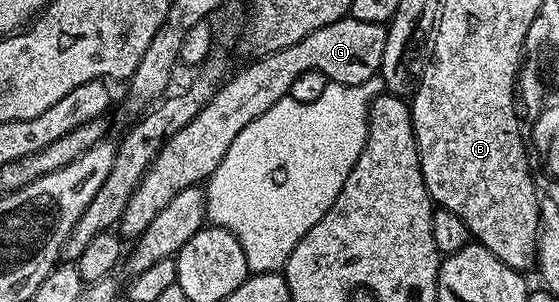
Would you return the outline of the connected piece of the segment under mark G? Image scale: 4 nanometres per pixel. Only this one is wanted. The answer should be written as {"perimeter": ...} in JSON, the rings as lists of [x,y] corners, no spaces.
{"perimeter":[[[345,16],[334,24],[326,24],[326,28],[318,28],[318,32],[310,32],[310,36],[298,40],[298,44],[290,44],[290,48],[282,48],[278,52],[267,54],[265,58],[249,61],[250,64],[245,70],[240,70],[237,74],[235,71],[217,90],[216,95],[209,100],[206,108],[202,108],[202,112],[194,116],[194,120],[190,120],[186,128],[180,128],[174,136],[170,136],[170,140],[166,140],[166,144],[158,152],[156,159],[148,166],[148,171],[144,173],[144,179],[138,184],[134,196],[130,196],[130,204],[126,204],[126,212],[120,217],[118,223],[119,233],[125,239],[139,238],[140,233],[150,224],[150,220],[154,220],[154,216],[158,216],[158,212],[162,212],[162,208],[166,208],[166,204],[170,204],[170,200],[178,196],[178,192],[191,186],[207,183],[214,168],[222,164],[222,156],[226,156],[230,144],[234,144],[234,136],[238,136],[238,132],[242,132],[242,128],[246,128],[250,120],[258,120],[258,116],[262,116],[266,108],[274,108],[278,100],[287,98],[290,84],[294,84],[294,80],[302,76],[302,72],[317,70],[326,75],[329,82],[338,84],[362,84],[366,80],[377,77],[382,64],[382,52],[386,52],[387,35],[387,25],[379,22],[363,22],[357,18]]]}

